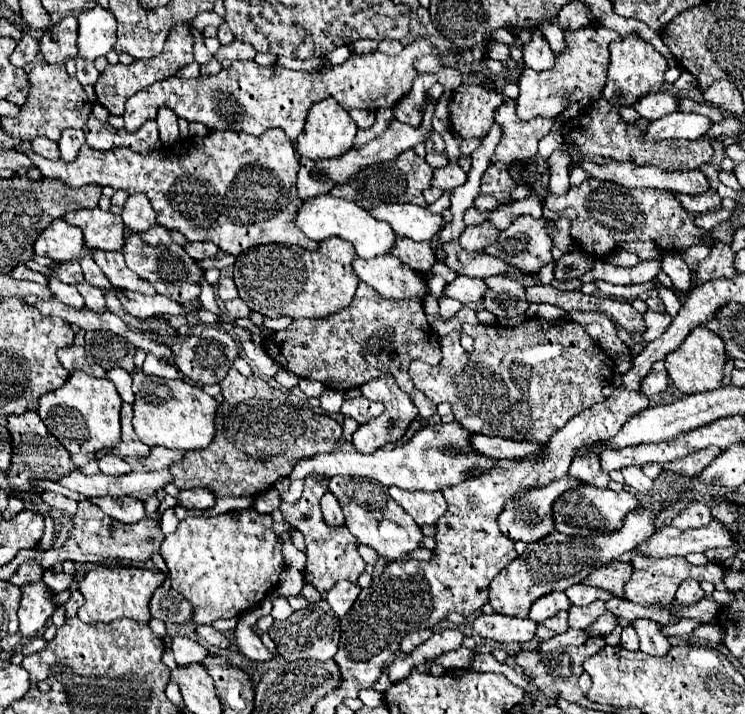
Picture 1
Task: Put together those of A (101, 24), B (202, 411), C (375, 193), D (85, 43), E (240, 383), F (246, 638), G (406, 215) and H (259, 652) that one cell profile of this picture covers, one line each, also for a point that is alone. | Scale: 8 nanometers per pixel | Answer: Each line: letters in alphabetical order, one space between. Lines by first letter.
A D
B
C
E
F H
G

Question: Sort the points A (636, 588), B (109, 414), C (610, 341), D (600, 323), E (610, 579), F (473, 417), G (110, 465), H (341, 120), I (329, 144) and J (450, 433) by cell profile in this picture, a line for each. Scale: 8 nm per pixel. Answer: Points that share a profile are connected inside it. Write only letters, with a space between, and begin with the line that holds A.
A
B
C D
E
F
G
H I
J

